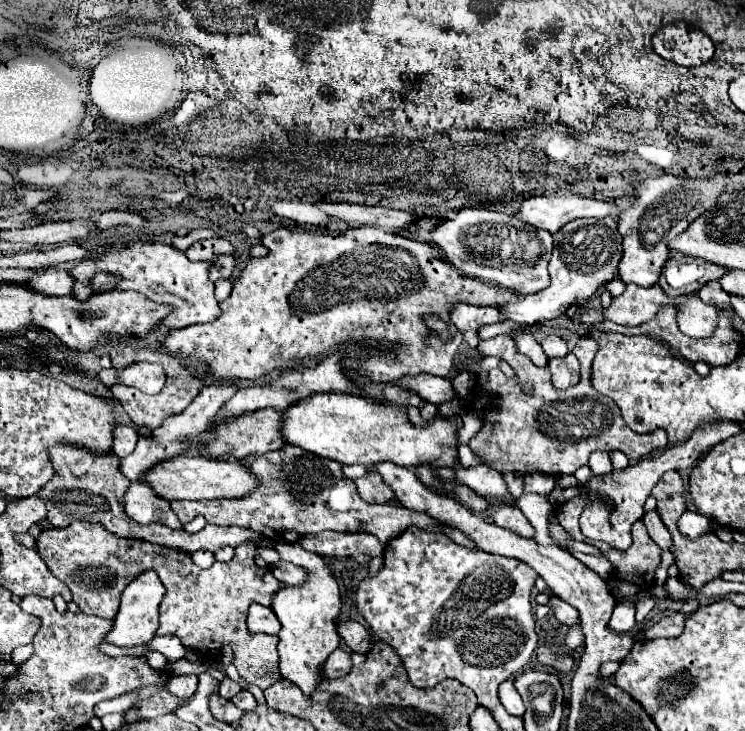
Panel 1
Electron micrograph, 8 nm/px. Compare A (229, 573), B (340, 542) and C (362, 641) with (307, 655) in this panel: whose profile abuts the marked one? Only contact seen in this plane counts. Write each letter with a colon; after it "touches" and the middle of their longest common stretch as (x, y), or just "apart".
A: touches (278, 657)
B: touches (311, 551)
C: touches (337, 632)

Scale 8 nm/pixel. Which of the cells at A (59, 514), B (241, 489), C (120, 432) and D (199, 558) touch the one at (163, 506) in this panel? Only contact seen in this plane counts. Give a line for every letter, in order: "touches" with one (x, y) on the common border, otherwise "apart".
A: touches (140, 522)
B: touches (155, 491)
C: apart
D: apart

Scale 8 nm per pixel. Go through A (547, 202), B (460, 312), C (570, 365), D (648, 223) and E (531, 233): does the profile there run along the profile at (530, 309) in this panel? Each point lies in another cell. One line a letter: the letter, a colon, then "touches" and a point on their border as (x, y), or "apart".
A: touches (583, 217)
B: touches (502, 313)
C: apart
D: touches (621, 243)
E: touches (548, 271)

